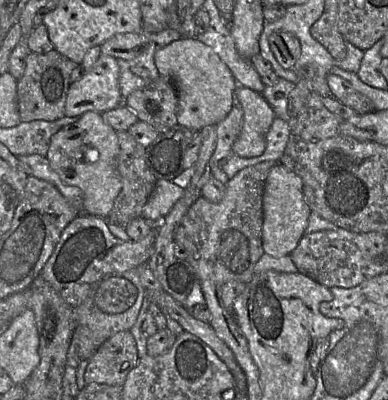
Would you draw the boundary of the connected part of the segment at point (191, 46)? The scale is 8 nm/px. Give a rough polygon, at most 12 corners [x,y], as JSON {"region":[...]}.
{"region":[[210,46],[158,49],[177,89],[177,124],[201,131],[232,108],[237,82]]}

